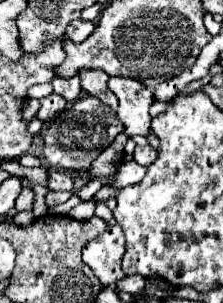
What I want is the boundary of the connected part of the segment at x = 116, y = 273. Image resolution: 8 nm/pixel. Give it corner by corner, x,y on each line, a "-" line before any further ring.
103,201
97,203
95,215
101,217
103,221
109,221
107,231
85,245
83,261
101,279
101,285
107,287
111,283
117,283
117,281
125,279
121,261
125,253
126,239
121,227
113,221
113,215

